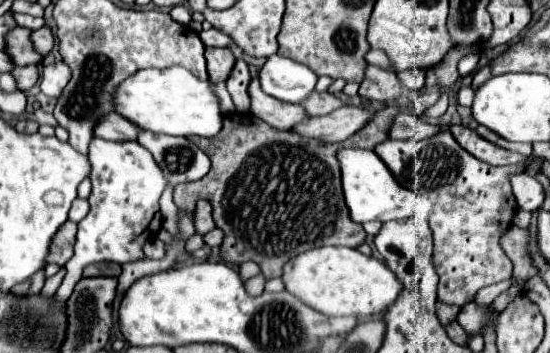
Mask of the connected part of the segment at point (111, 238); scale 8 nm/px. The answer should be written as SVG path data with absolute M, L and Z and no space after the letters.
M93 139L89 145L89 161L91 161L91 183L93 191L89 195L89 213L79 223L77 241L75 241L75 255L65 265L67 273L63 277L61 287L55 293L53 307L65 307L75 283L81 279L83 267L91 263L111 261L111 263L129 263L143 257L143 243L153 239L161 229L159 219L159 199L169 185L163 171L151 157L151 153L141 147L137 141L105 141Z

